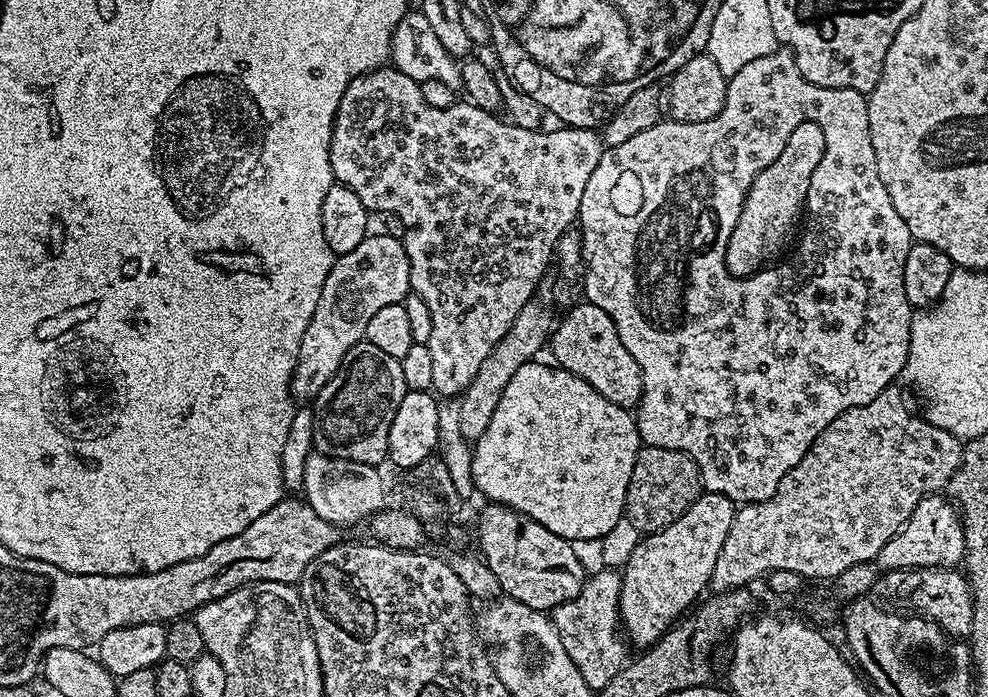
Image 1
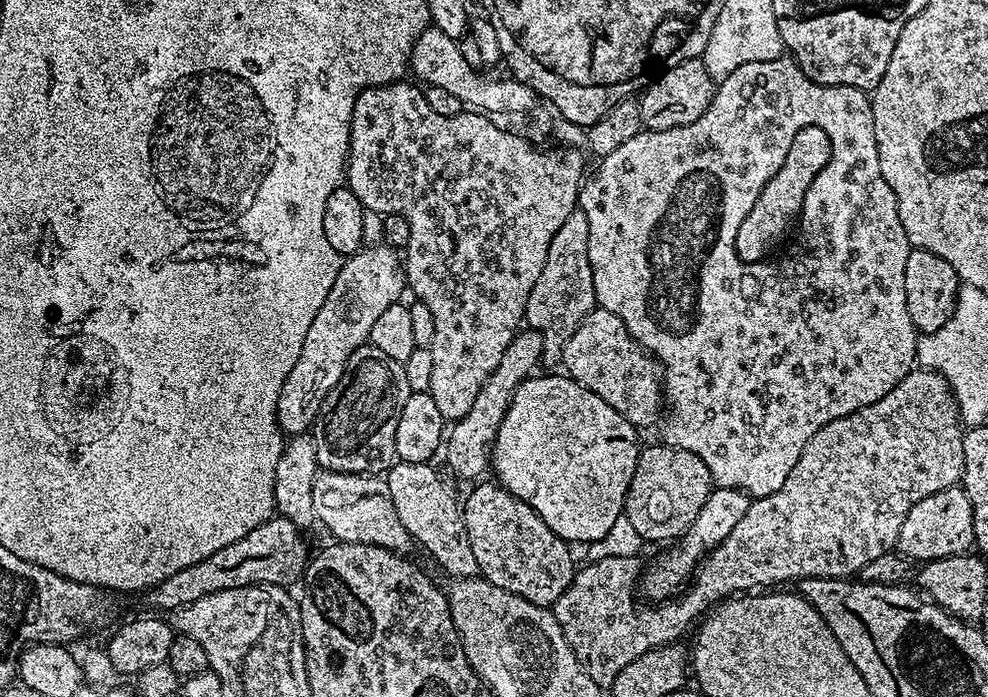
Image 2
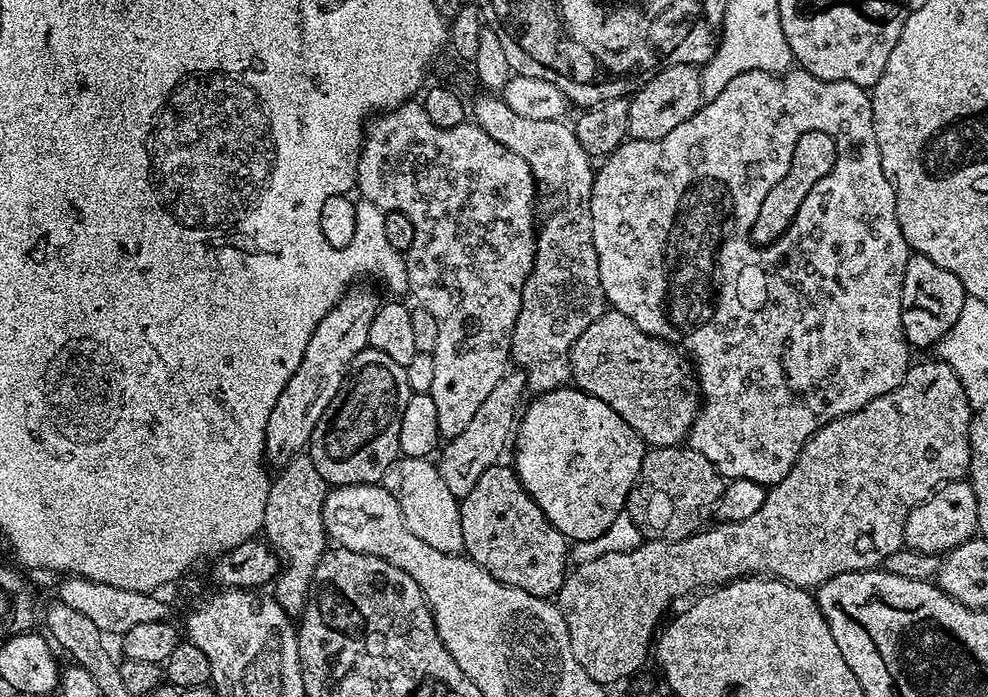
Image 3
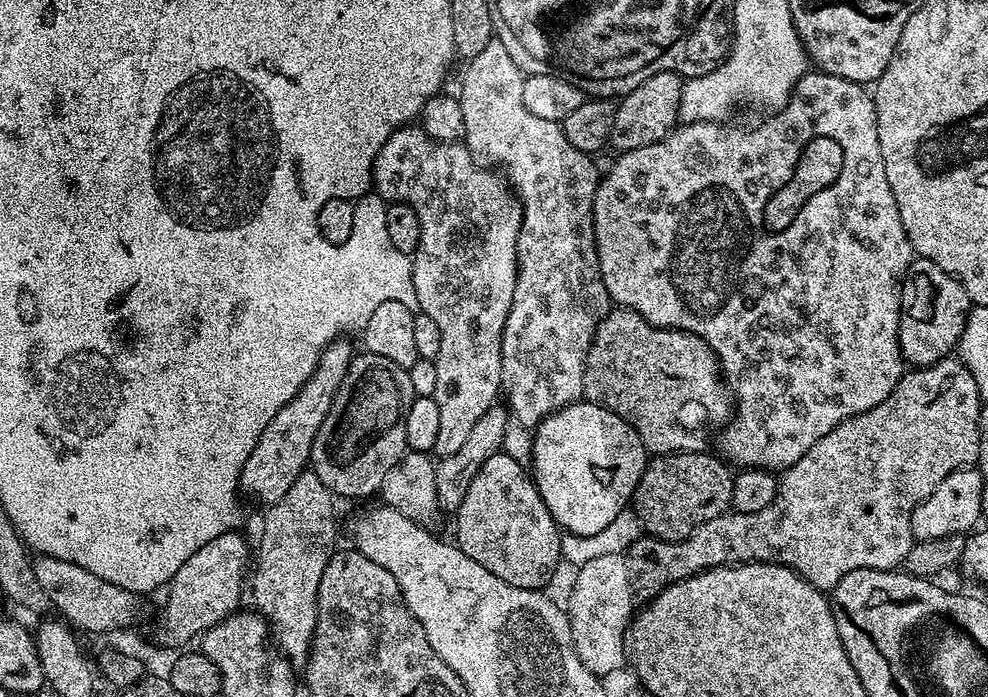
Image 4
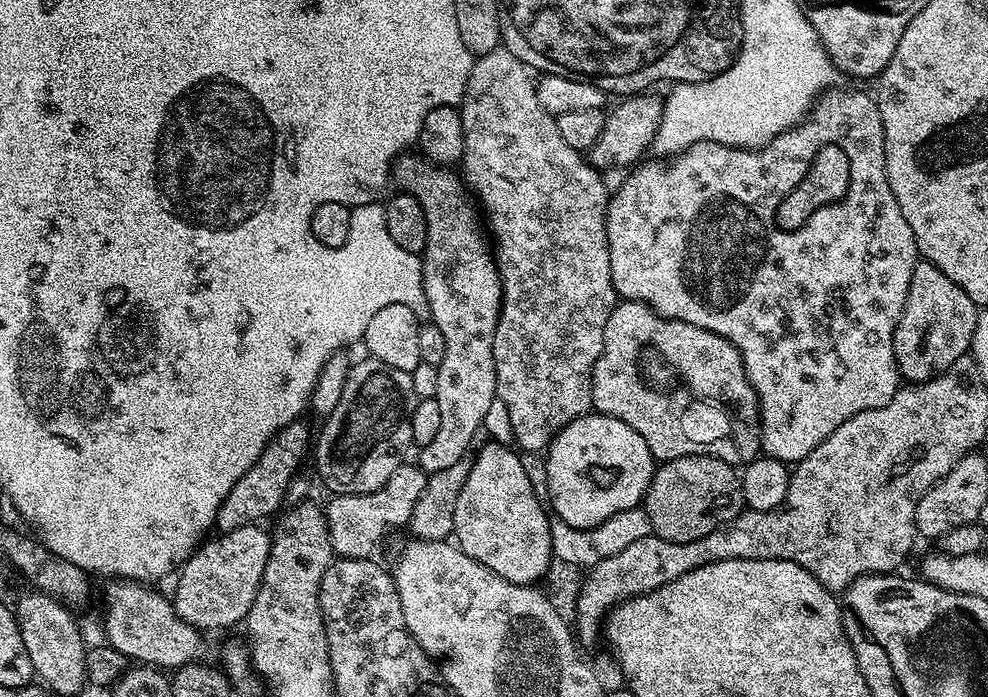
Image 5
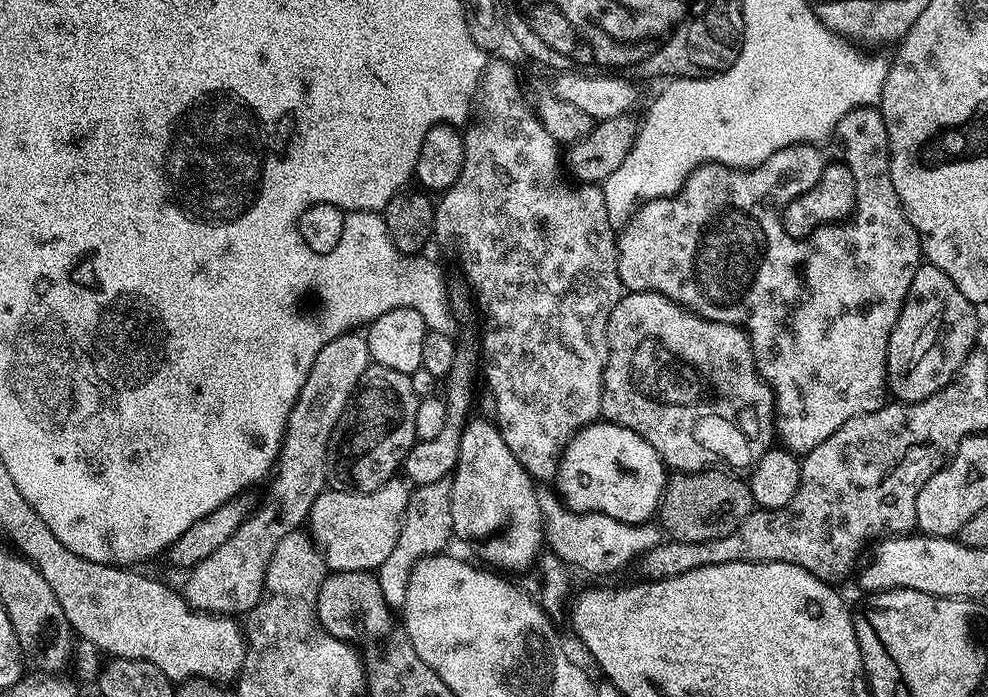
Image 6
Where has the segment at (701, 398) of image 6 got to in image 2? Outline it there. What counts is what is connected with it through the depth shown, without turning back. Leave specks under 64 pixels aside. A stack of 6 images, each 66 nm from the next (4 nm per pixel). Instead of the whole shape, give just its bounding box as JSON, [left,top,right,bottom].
[563,307,662,426]

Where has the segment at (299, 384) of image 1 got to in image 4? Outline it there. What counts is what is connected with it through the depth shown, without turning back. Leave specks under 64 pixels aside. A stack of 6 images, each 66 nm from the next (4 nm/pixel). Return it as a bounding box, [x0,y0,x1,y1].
[238,338,354,506]

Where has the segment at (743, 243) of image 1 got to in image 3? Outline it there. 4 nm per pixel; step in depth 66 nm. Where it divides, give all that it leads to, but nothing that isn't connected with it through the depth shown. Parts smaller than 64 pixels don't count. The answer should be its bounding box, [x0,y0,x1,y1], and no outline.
[751,130,836,244]

